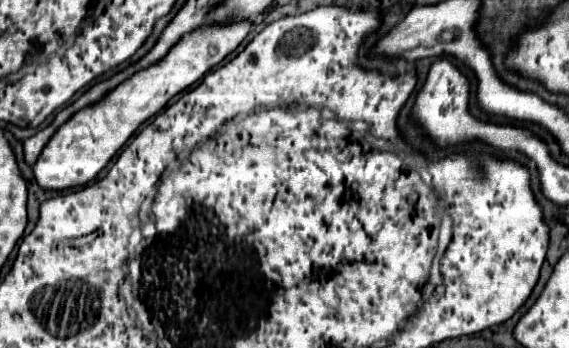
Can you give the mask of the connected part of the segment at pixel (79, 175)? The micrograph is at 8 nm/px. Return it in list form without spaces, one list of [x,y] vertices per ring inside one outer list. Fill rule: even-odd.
[[[252,21],[204,27],[192,31],[180,39],[180,43],[160,63],[140,71],[132,79],[126,79],[120,89],[112,91],[104,103],[78,111],[44,147],[40,159],[34,165],[36,183],[46,191],[64,191],[86,185],[98,177],[98,173],[112,161],[132,133],[150,117],[160,113],[168,101],[192,83],[202,79],[214,65],[218,65],[228,53],[232,53],[252,29]]]

